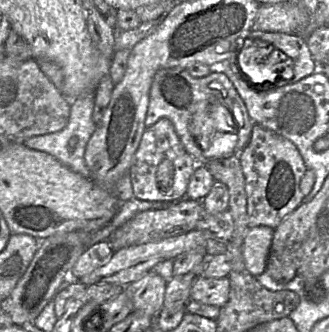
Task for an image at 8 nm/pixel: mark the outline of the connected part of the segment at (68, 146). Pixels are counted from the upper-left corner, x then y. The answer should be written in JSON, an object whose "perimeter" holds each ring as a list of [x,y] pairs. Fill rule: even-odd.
{"perimeter":[[[95,92],[83,93],[76,100],[70,100],[70,116],[68,123],[63,130],[55,133],[33,136],[19,141],[23,141],[23,144],[30,149],[52,155],[74,172],[77,172],[86,178],[91,178],[91,173],[85,164],[84,153],[89,139],[98,126],[93,120],[94,105]]]}

